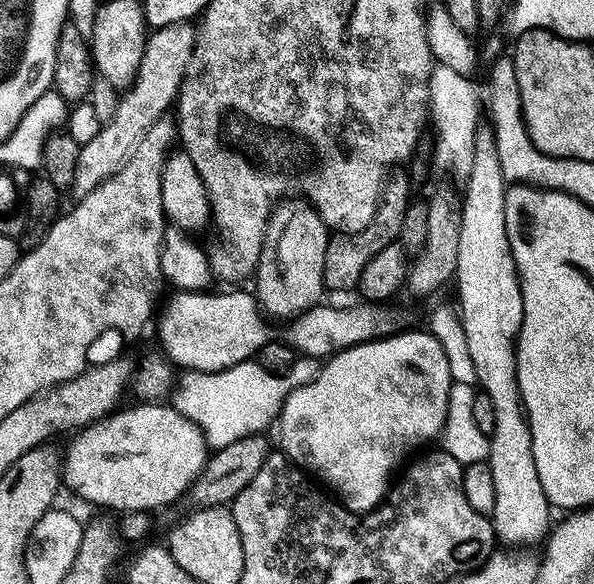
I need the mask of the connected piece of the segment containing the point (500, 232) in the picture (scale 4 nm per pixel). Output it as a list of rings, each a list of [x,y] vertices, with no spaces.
[[[483,128],[476,133],[473,164],[465,182],[467,192],[461,196],[453,286],[459,289],[457,313],[465,332],[469,357],[473,360],[475,381],[478,389],[493,400],[497,419],[489,435],[491,451],[486,461],[493,472],[497,491],[497,504],[490,517],[500,543],[515,546],[511,548],[527,548],[530,542],[547,536],[553,507],[541,488],[541,476],[537,476],[531,429],[517,380],[515,347],[523,323],[523,297],[505,224],[505,196],[509,186],[498,159],[494,129]]]

